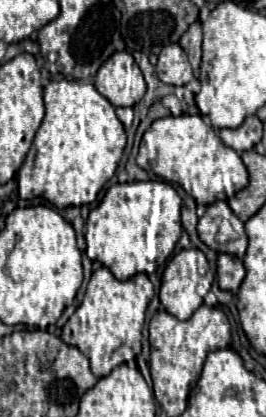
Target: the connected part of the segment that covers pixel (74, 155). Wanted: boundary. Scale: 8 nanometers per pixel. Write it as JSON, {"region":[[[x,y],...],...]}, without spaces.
{"region":[[[63,77],[61,81],[51,81],[45,87],[43,123],[37,129],[37,135],[33,139],[33,145],[25,163],[16,174],[21,199],[25,201],[31,201],[35,197],[47,199],[47,203],[51,203],[57,209],[81,207],[81,205],[93,203],[99,197],[103,185],[115,175],[125,143],[127,143],[127,137],[125,137],[121,121],[115,115],[115,107],[93,85],[66,77]]]}

